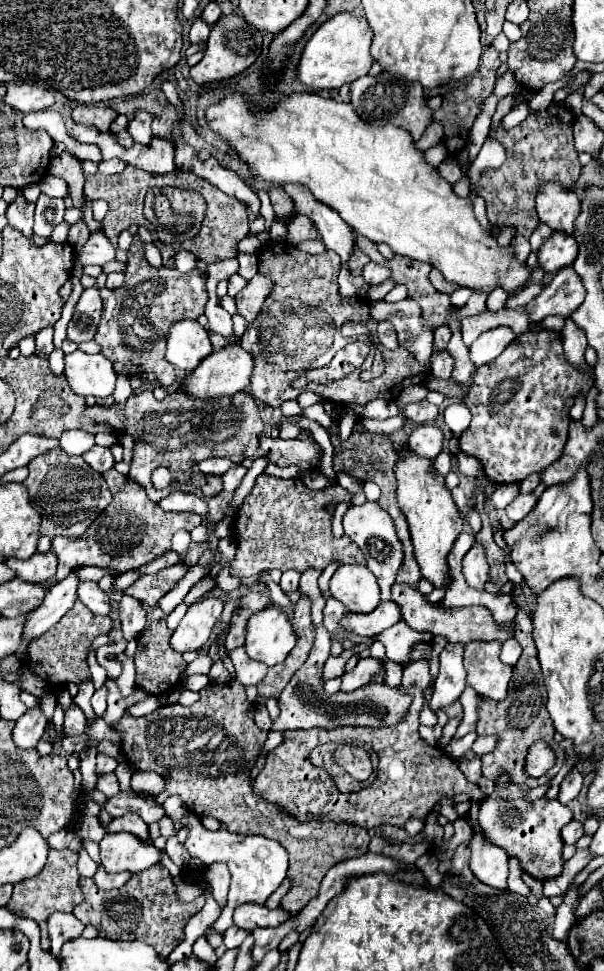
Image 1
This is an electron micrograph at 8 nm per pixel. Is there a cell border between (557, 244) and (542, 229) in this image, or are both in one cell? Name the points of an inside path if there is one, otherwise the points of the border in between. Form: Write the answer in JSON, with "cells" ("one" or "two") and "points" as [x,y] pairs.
{"cells":"two","points":[[537,254],[538,249],[540,249],[540,247],[542,247],[542,245],[555,232]]}

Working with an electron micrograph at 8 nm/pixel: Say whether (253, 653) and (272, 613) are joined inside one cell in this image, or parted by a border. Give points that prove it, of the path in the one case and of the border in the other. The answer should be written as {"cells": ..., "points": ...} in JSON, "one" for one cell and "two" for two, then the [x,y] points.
{"cells":"one","points":[[267,634]]}

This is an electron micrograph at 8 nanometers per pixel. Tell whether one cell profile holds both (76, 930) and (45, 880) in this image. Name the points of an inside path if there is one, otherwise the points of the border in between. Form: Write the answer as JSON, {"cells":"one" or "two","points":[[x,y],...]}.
{"cells":"two","points":[[50,950],[51,943],[49,940],[47,930],[48,917],[55,912],[72,912]]}

